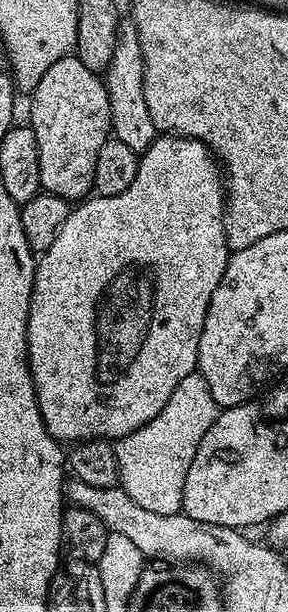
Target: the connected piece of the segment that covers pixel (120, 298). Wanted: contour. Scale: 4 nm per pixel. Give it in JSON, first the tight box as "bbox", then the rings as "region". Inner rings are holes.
{"bbox":[26,134,231,446],"region":[[[169,134],[159,135],[157,139],[154,139],[148,146],[146,152],[141,153],[138,162],[138,173],[136,174],[136,178],[132,178],[132,186],[128,190],[124,190],[118,196],[91,195],[70,211],[68,218],[64,222],[64,226],[60,226],[60,234],[56,234],[56,242],[52,242],[52,246],[48,246],[48,250],[37,257],[36,267],[34,269],[34,289],[30,295],[30,317],[28,318],[28,326],[26,327],[30,373],[34,379],[34,389],[38,395],[40,414],[42,415],[42,420],[46,424],[48,434],[52,434],[54,440],[57,440],[66,446],[75,446],[85,440],[107,440],[109,442],[117,442],[121,440],[123,436],[127,436],[136,430],[140,430],[140,426],[152,422],[152,418],[156,418],[156,414],[160,414],[160,410],[164,410],[168,398],[172,398],[172,390],[176,390],[176,386],[180,386],[180,382],[184,382],[184,378],[188,378],[188,374],[192,374],[196,371],[198,367],[200,334],[204,330],[204,318],[208,314],[208,302],[212,302],[212,290],[216,290],[216,286],[220,286],[220,278],[224,278],[226,263],[230,260],[231,251],[230,247],[226,244],[226,213],[224,176],[220,171],[220,164],[214,153],[198,140],[190,140],[186,136],[171,136]]]}

